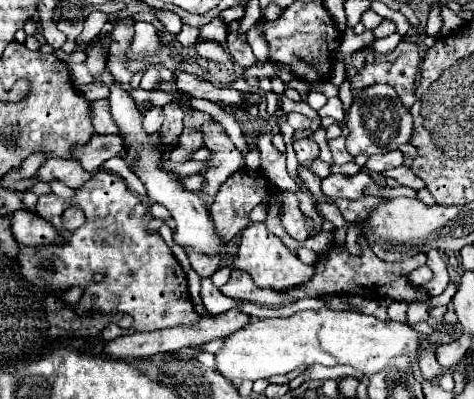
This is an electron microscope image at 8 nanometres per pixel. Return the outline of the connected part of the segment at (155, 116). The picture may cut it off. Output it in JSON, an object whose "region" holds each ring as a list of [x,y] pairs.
{"region":[[[151,105],[151,107],[144,112],[143,127],[148,134],[159,131],[162,126],[162,119],[164,119],[163,107]]]}

